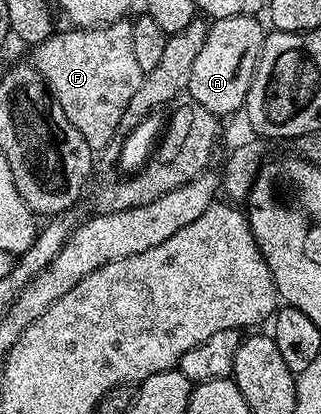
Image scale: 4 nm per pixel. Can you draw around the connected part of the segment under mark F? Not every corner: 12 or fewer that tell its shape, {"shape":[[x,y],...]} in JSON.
{"shape":[[132,22],[58,30],[32,66],[94,149],[143,72]]}

